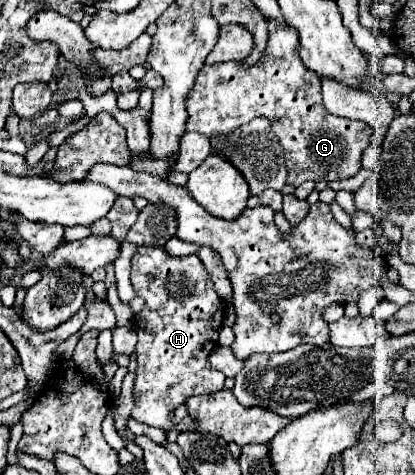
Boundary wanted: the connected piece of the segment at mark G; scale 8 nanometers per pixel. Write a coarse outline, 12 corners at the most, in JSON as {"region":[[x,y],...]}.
{"region":[[293,26],[253,66],[205,64],[187,132],[265,116],[287,184],[361,170],[373,128],[321,102]]}

